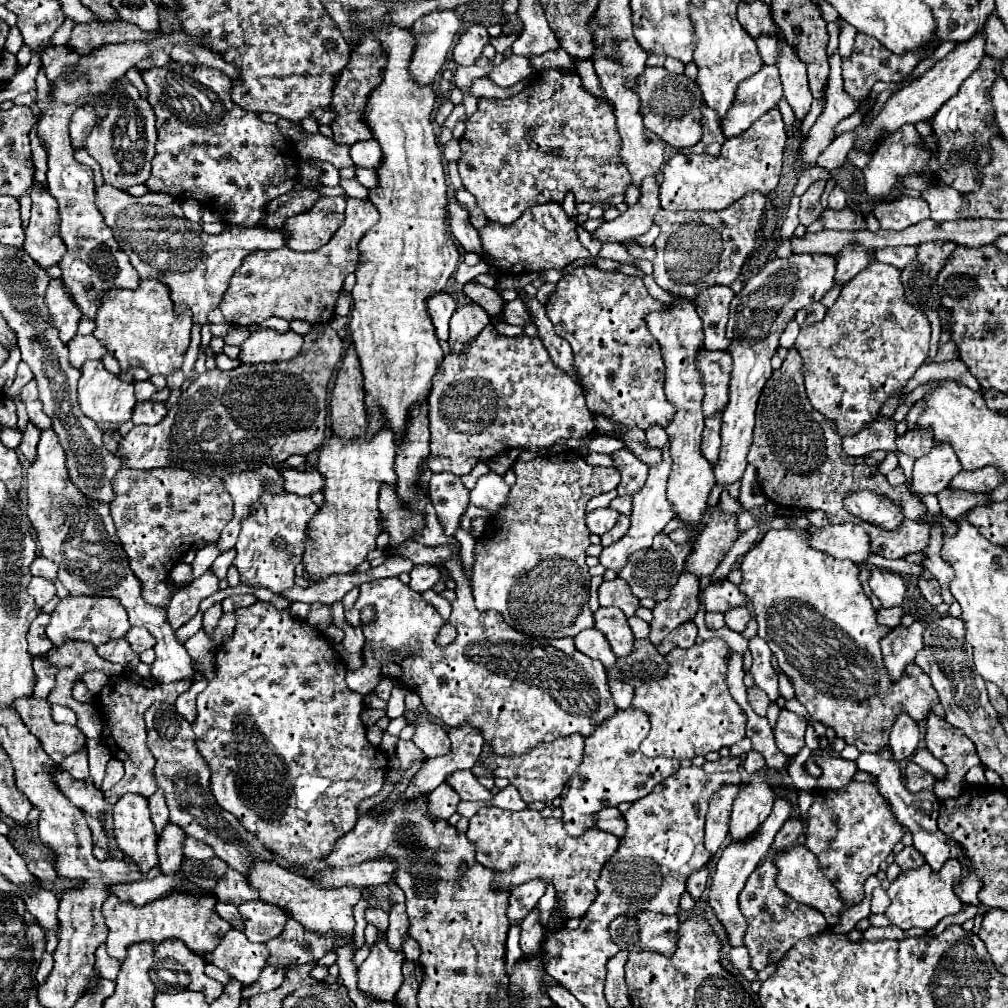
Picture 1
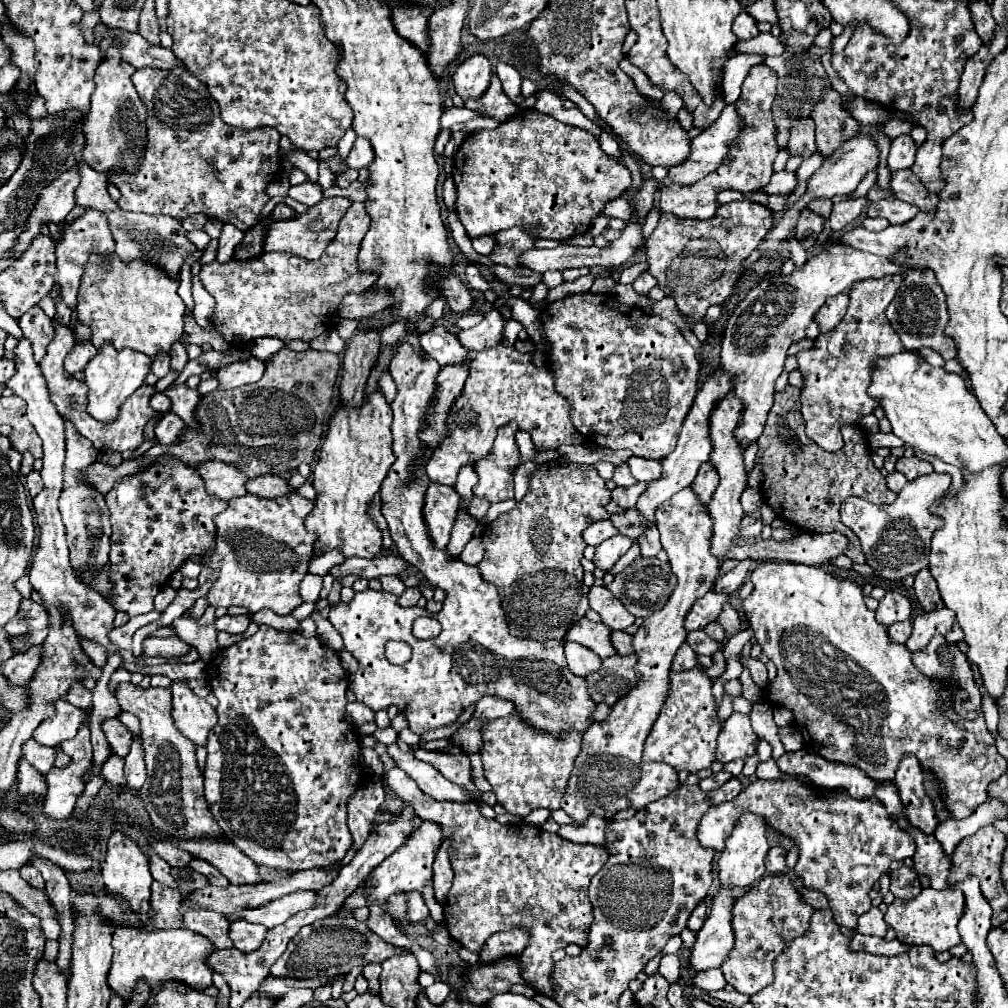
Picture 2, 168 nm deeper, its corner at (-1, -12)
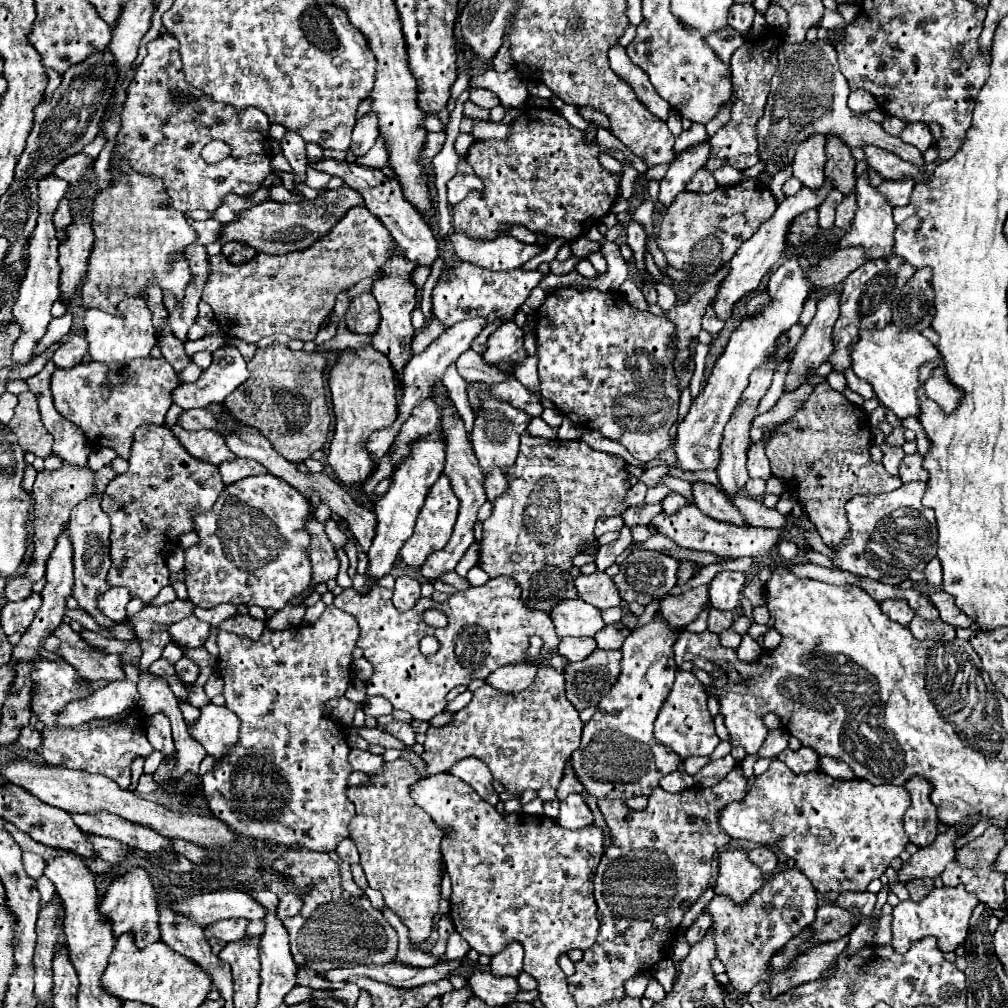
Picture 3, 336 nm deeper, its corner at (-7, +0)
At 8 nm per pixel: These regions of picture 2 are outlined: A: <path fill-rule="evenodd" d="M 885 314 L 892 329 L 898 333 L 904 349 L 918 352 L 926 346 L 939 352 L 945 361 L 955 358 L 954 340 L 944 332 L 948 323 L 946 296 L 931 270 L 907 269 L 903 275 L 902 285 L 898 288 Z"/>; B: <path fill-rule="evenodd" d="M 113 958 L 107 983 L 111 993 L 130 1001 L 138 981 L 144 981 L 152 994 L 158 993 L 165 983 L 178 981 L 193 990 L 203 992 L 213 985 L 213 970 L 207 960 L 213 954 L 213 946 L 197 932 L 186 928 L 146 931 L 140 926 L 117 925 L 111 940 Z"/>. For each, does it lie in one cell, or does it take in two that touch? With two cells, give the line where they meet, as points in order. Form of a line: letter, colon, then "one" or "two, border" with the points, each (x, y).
A: one
B: one

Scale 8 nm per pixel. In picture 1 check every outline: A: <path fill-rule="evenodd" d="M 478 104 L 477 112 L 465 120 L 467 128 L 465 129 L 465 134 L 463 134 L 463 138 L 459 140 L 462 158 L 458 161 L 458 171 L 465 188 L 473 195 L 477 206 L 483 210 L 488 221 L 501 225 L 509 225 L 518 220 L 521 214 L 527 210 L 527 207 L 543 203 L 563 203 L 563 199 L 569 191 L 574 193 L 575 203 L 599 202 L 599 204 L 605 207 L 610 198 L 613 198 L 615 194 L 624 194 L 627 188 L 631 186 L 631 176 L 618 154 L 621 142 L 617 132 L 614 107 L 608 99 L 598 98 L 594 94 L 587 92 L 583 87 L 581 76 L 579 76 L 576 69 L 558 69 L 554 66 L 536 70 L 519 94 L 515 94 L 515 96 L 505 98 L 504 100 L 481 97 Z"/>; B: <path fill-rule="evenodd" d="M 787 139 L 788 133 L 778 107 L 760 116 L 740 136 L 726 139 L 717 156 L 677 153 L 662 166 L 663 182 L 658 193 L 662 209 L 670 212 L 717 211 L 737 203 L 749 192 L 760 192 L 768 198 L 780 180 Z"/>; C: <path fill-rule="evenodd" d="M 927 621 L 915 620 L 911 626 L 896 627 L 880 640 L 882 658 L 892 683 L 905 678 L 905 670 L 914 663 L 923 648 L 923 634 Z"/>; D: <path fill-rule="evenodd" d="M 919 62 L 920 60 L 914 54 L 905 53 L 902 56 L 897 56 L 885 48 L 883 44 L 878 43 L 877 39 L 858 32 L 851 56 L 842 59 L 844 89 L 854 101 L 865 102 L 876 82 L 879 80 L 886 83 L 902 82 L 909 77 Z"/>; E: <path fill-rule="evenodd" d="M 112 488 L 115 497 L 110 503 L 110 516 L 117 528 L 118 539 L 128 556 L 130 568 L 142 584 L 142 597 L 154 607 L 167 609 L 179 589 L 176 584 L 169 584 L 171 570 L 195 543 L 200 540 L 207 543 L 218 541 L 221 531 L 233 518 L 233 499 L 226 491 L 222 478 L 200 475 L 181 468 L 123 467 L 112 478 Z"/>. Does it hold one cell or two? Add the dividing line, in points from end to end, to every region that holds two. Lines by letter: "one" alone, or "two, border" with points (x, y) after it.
A: one
B: one
C: one
D: one
E: one

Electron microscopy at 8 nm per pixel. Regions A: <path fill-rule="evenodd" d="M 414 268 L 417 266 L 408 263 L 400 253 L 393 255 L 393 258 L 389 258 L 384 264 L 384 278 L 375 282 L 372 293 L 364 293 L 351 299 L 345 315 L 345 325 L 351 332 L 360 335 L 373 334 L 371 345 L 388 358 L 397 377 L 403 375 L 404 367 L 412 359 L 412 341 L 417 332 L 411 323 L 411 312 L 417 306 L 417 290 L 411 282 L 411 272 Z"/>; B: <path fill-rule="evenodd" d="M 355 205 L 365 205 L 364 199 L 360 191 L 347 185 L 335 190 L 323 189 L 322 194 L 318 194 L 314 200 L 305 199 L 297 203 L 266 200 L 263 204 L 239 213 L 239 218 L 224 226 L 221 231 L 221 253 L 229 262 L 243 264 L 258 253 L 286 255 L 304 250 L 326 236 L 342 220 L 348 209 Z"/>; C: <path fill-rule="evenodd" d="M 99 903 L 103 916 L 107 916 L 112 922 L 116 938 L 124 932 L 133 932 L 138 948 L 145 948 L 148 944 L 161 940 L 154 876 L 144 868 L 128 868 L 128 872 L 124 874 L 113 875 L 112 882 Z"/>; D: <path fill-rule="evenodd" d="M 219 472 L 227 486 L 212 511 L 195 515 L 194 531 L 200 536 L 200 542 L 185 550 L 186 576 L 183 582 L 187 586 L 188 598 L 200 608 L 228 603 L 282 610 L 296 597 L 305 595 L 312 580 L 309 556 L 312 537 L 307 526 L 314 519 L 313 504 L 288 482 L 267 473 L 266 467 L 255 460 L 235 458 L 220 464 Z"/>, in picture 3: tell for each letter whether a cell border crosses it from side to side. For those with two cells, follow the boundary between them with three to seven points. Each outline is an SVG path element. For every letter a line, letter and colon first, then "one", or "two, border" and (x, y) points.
A: two, border (372, 293), (377, 302), (380, 317), (378, 326), (372, 333)
B: two, border (223, 243), (236, 239), (248, 243), (258, 252)
C: one
D: two, border (266, 473), (244, 477), (227, 485)

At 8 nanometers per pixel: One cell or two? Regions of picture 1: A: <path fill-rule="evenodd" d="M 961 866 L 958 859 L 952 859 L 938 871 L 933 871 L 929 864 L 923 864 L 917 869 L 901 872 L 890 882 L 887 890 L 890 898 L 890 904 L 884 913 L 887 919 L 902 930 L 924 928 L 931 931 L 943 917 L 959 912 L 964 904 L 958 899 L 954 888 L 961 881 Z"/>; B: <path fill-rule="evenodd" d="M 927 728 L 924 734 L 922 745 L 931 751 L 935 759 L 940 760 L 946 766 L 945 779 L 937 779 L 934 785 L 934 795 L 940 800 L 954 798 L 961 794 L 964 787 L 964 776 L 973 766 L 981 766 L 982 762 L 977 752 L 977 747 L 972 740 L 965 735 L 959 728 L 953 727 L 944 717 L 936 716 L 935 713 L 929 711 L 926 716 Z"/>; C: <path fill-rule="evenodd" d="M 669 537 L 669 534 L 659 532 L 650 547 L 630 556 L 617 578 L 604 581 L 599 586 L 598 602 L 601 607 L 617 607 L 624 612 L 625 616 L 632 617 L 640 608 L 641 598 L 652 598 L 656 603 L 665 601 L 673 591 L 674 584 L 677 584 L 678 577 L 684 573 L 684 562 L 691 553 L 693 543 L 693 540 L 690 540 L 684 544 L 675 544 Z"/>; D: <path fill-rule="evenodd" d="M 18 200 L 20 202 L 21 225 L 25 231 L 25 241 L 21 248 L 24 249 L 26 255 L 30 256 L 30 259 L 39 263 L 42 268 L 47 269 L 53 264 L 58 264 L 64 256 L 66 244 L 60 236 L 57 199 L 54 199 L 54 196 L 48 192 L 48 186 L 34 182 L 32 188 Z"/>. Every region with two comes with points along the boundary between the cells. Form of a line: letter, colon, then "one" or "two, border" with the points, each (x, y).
A: one
B: one
C: two, border (618, 577), (629, 586), (629, 589), (639, 599)
D: two, border (32, 188), (29, 194), (32, 203), (29, 212), (30, 216), (24, 230)

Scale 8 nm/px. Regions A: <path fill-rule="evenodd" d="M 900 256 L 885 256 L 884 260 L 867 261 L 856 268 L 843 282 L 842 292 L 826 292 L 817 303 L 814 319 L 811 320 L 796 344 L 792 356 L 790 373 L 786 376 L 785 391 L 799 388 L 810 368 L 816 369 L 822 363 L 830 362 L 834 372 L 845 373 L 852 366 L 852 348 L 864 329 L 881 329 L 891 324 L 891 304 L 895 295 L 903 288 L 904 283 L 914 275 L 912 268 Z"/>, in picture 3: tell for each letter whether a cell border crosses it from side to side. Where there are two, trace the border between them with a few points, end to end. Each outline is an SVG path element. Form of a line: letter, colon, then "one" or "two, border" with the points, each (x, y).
A: two, border (841, 293), (839, 297), (839, 315), (833, 325), (830, 337), (832, 348), (828, 359)

